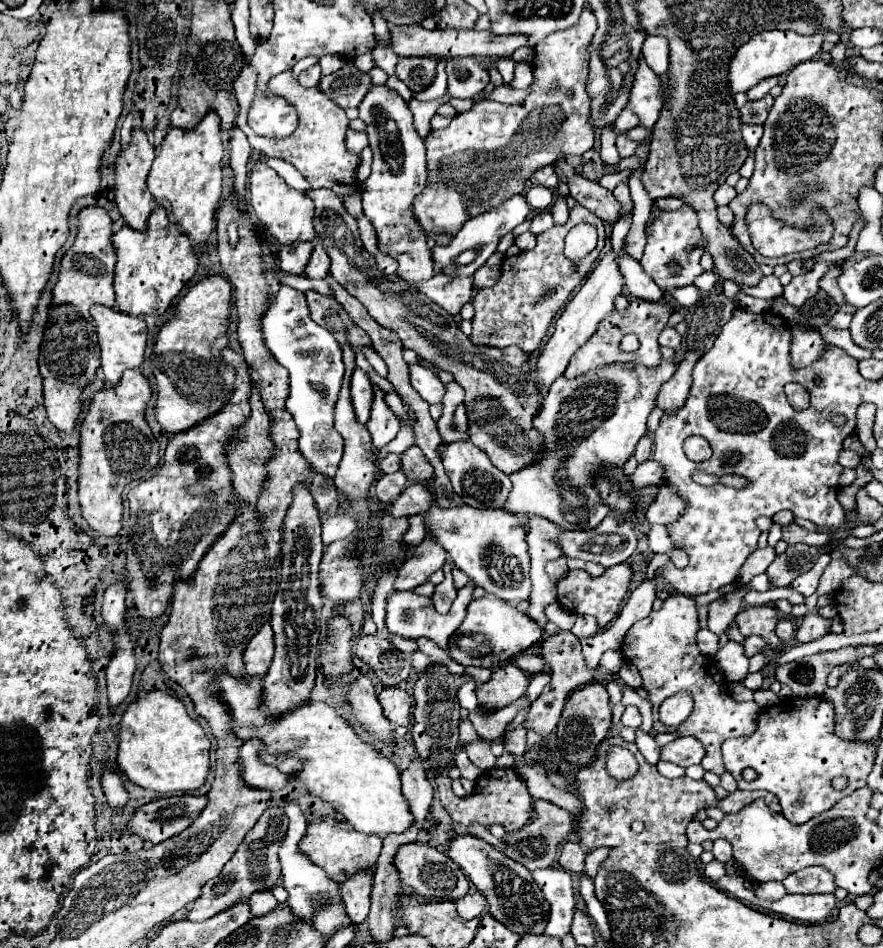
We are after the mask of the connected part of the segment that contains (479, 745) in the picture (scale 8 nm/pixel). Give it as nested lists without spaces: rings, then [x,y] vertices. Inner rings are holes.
[[[479,739],[479,741],[475,741],[475,743],[471,743],[471,745],[463,745],[463,747],[465,747],[469,759],[471,759],[477,767],[481,767],[481,769],[491,769],[491,767],[495,767],[495,761],[497,761],[497,759],[495,759],[495,755],[491,753],[487,741]]]

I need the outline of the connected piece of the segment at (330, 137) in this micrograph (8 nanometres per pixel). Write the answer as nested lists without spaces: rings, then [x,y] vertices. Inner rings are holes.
[[[249,65],[241,71],[237,77],[237,101],[239,101],[239,115],[237,115],[237,125],[243,129],[243,133],[249,139],[249,145],[257,151],[261,151],[267,157],[279,157],[283,161],[289,161],[309,183],[311,189],[331,189],[341,201],[345,197],[351,197],[359,191],[359,181],[357,181],[357,169],[361,163],[361,157],[357,153],[351,153],[345,145],[345,133],[349,119],[345,111],[335,105],[329,97],[325,97],[319,89],[307,89],[297,83],[297,79],[291,75],[291,71],[281,73],[269,81],[269,91],[273,95],[283,97],[289,101],[297,115],[299,115],[299,125],[297,129],[285,137],[285,139],[265,139],[253,133],[253,129],[247,123],[247,111],[251,109],[253,95],[255,95],[255,83],[257,83],[257,73],[249,69]]]

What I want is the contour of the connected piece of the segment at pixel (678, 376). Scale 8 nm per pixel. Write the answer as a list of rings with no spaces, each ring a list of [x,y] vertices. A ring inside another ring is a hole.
[[[687,351],[685,359],[679,363],[675,375],[661,385],[657,399],[655,399],[655,407],[661,409],[663,413],[673,413],[679,411],[681,405],[685,405],[687,393],[689,393],[689,385],[691,385],[691,369],[697,363],[699,355],[693,351]]]

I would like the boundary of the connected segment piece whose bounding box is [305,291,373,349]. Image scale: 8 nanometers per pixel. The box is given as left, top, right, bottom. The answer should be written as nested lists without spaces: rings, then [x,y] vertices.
[[[305,291],[307,305],[311,309],[311,319],[319,323],[321,327],[329,329],[339,345],[349,343],[351,347],[369,347],[373,349],[373,341],[369,335],[349,317],[349,313],[343,309],[339,301],[335,301],[329,295],[321,295],[317,291]]]

